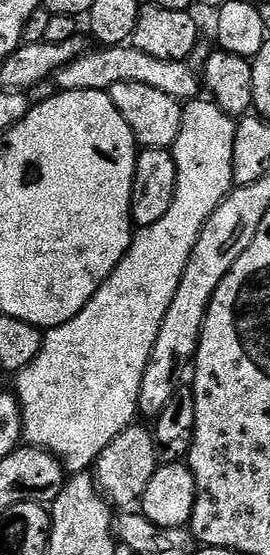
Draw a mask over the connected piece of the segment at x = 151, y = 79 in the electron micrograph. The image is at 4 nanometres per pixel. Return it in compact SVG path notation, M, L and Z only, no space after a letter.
M132 44L95 49L57 71L55 83L58 91L103 90L108 92L115 84L130 82L131 84L148 84L151 88L159 88L159 92L167 92L167 96L178 100L193 100L198 97L199 74L198 71L196 74L189 67L188 61L158 60L156 56L147 56L147 52L137 50Z

